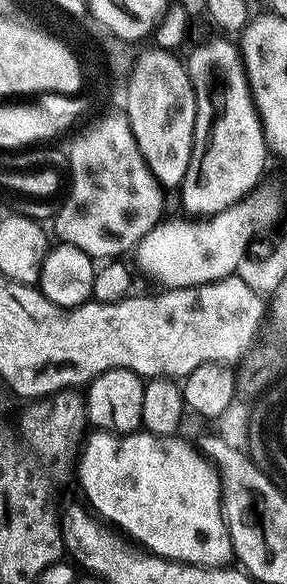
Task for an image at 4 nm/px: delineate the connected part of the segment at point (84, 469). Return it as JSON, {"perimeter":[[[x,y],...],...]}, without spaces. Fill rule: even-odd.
{"perimeter":[[[144,430],[132,432],[130,436],[90,431],[79,453],[75,476],[78,481],[81,479],[81,488],[89,499],[88,507],[102,521],[136,541],[142,549],[174,562],[220,568],[234,559],[225,514],[221,510],[221,477],[208,457],[190,441],[189,445],[181,439],[177,436],[152,436]]]}

